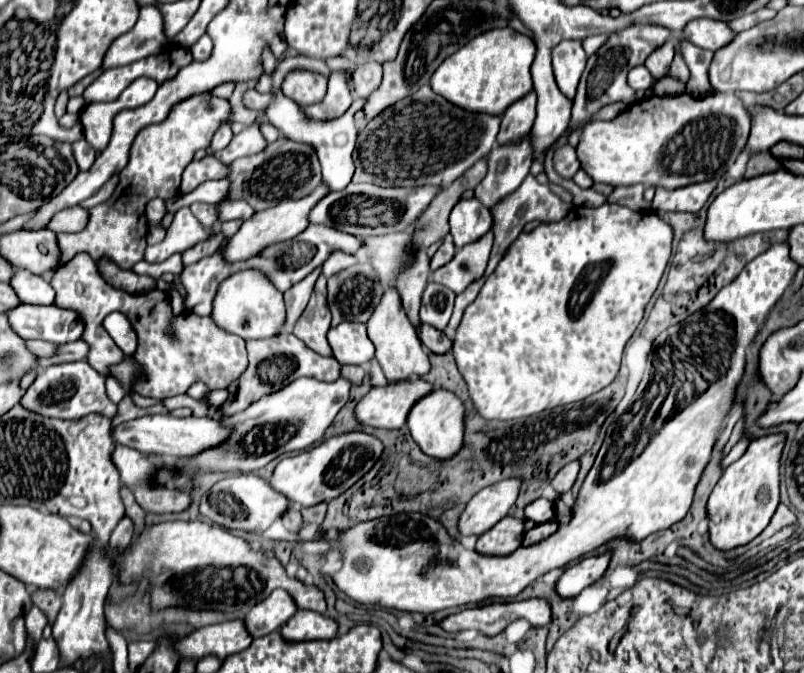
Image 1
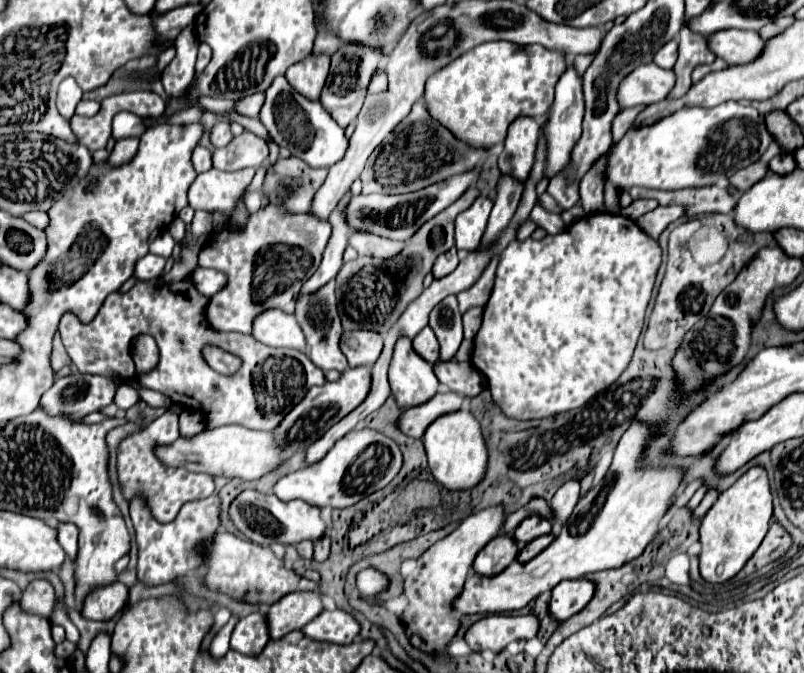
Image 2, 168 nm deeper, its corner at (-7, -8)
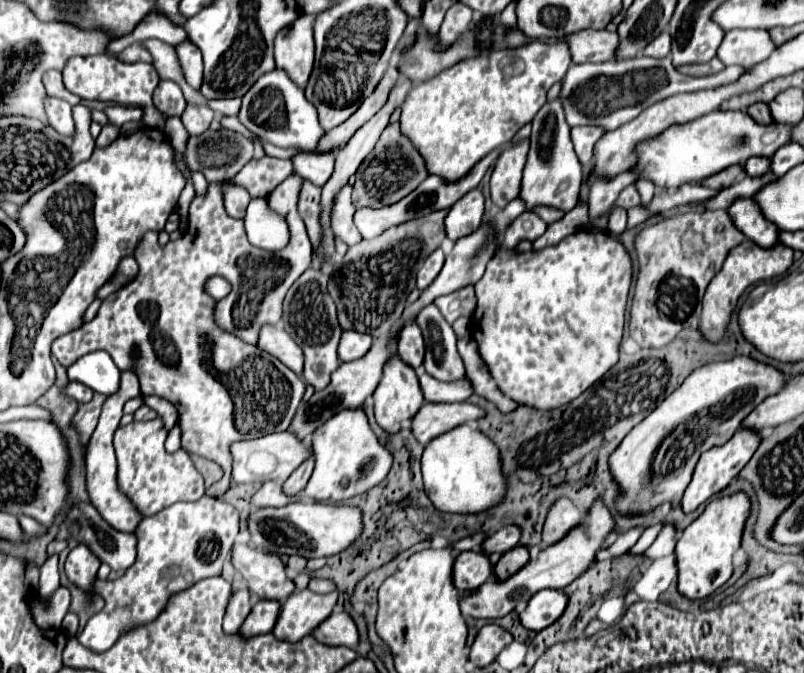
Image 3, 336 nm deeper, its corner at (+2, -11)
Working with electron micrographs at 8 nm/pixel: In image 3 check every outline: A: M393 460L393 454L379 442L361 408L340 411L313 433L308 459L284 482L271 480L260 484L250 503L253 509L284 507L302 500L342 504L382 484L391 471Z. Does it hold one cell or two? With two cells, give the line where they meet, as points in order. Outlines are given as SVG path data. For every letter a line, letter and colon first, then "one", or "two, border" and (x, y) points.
A: two, border (311, 445), (314, 456), (313, 470), (304, 486), (295, 494), (286, 494), (281, 483)

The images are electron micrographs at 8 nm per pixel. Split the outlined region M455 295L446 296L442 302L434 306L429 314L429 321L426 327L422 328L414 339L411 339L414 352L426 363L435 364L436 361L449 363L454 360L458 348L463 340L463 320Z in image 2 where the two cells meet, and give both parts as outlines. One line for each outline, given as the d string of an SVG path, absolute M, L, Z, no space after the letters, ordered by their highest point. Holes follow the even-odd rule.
M455 295L446 296L429 314L428 325L439 345L439 361L454 360L463 340L463 320Z
M430 325L422 328L414 339L411 339L412 348L414 352L418 353L418 356L426 363L435 364L439 361L439 345L438 340L435 339L434 331L430 328Z

